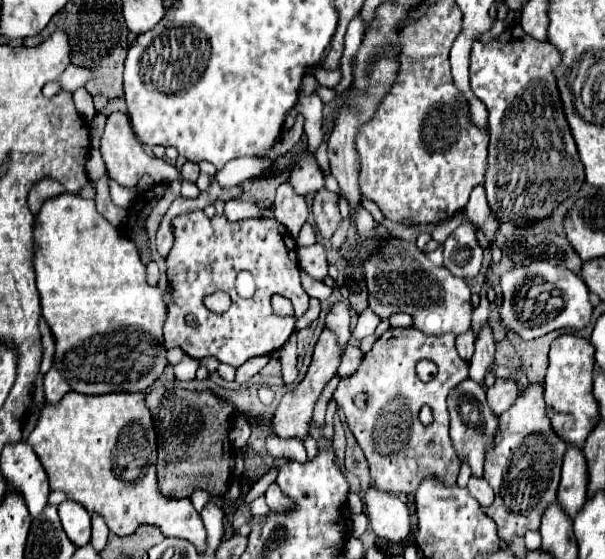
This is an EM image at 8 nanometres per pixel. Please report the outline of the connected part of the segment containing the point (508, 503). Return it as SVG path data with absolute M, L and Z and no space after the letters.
M531 383L519 393L511 409L499 417L499 437L495 437L495 445L485 457L483 475L495 491L495 501L483 511L495 521L503 543L511 543L515 537L523 537L527 531L539 529L543 511L557 499L565 449L567 443L559 441L551 429L543 399L543 385Z

